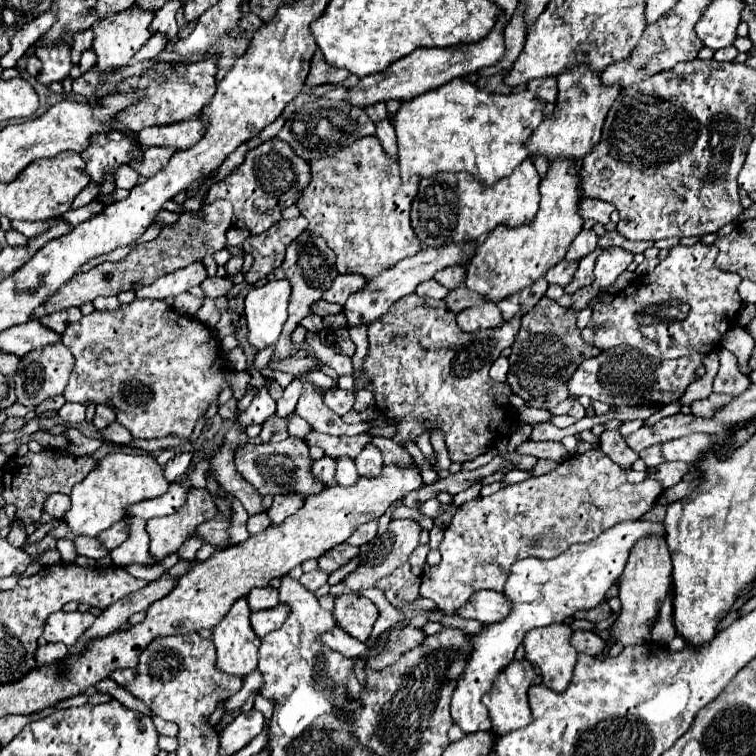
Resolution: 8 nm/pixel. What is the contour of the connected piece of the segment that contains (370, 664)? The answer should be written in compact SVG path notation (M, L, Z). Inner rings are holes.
M407 625L405 629L399 629L399 631L391 631L383 653L379 653L377 657L365 659L365 665L367 665L367 669L379 671L379 669L391 665L393 661L397 661L401 657L401 653L421 645L423 639L425 639L425 633L421 629L415 629L413 625Z

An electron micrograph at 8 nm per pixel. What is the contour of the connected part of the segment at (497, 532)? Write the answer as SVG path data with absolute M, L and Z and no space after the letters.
M599 449L587 451L583 455L573 455L551 473L545 473L541 477L531 477L515 485L507 485L505 489L489 497L463 503L457 515L453 517L451 525L445 529L445 539L441 541L441 547L439 547L443 559L437 567L425 569L419 593L421 597L435 601L435 605L445 615L455 615L455 611L461 605L465 605L471 593L481 591L481 589L501 591L509 577L509 569L515 561L527 559L527 557L535 557L535 559L557 557L569 545L591 541L593 537L597 537L597 533L609 529L609 525L617 525L617 521L639 519L649 509L653 509L655 499L659 497L661 491L663 491L661 483L653 479L645 479L639 485L627 483L625 471Z

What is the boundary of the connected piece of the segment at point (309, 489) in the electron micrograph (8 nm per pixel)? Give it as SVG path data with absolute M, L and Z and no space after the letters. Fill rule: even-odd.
M287 437L285 441L279 441L279 443L261 443L261 445L245 443L245 445L239 445L237 453L235 453L237 471L261 495L301 493L303 497L307 497L307 495L319 493L321 489L325 489L325 485L317 485L315 477L311 475L311 463L313 463L313 459L309 455L309 447L299 437Z

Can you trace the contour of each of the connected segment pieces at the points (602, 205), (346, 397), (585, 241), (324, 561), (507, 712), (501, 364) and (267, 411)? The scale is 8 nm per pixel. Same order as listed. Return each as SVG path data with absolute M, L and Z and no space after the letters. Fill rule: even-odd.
M585 197L581 201L581 213L579 215L583 219L595 219L597 223L607 225L611 211L615 211L615 207L611 203L605 203L605 201L599 201L599 199L587 199Z
M337 387L325 393L325 405L337 415L349 413L353 409L353 403L355 403L355 391L343 391Z
M589 229L589 231L581 231L575 239L573 239L573 243L571 243L571 249L567 251L567 255L565 255L565 259L567 261L577 261L577 259L581 259L581 257L585 257L585 255L589 255L595 247L597 247L597 235L595 235L595 231L593 229Z
M343 543L343 545L337 545L335 549L331 549L331 551L327 551L325 555L319 557L319 569L323 569L325 573L333 573L335 569L349 563L355 557L359 557L359 549Z
M513 659L511 665L505 667L493 681L489 693L485 693L485 697L483 697L483 705L489 709L489 719L491 719L497 735L505 735L509 731L521 729L533 721L533 715L531 715L531 709L527 703L527 689L533 685L533 681L535 681L535 671L527 659L523 659L523 661Z
M499 357L493 365L491 365L491 369L489 369L489 375L491 375L491 379L495 379L495 381L505 381L507 379L507 371L509 371L509 361L505 359L505 357Z
M261 387L261 391L257 391L257 395L253 397L247 411L239 413L237 423L241 429L245 429L247 425L267 421L271 415L275 415L275 405L269 401L269 391L265 387ZM271 409L273 409L273 413L271 413Z

